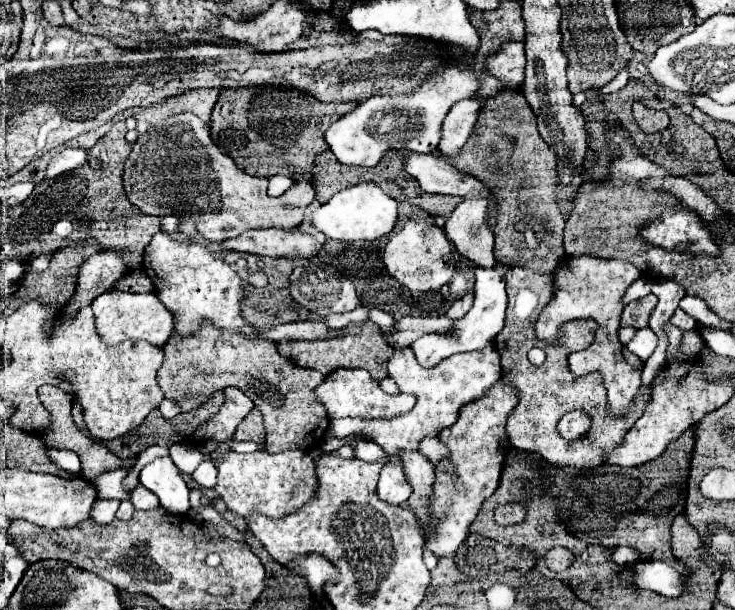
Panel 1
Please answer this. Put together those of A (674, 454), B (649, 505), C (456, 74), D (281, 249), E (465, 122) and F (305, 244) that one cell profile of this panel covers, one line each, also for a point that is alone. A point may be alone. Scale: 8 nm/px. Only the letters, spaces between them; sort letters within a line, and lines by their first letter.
A B
C
D F
E

